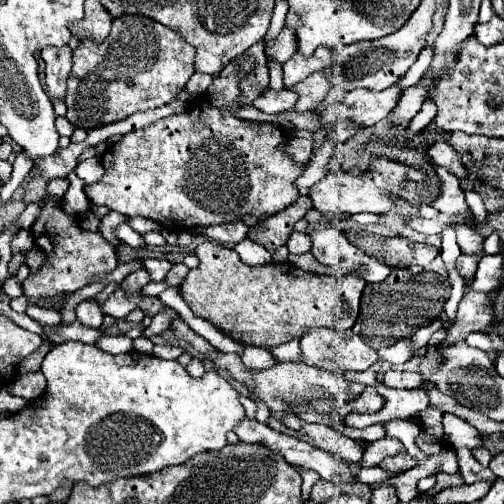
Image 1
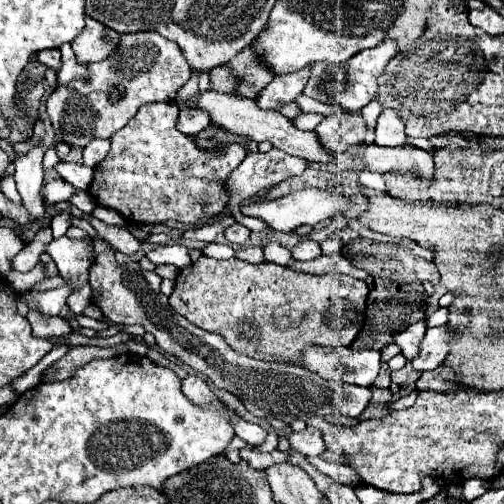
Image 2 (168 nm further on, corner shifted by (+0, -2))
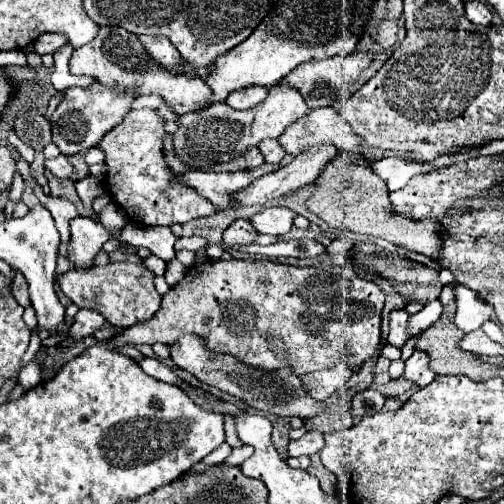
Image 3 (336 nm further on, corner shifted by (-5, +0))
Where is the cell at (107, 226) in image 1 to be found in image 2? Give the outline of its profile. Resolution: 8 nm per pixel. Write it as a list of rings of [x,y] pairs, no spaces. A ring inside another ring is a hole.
[[[109,247],[101,255],[97,255],[95,263],[91,265],[91,289],[93,289],[93,303],[99,305],[105,317],[119,325],[143,325],[149,333],[155,335],[157,345],[167,351],[169,355],[179,357],[185,365],[195,369],[201,375],[207,375],[219,389],[227,389],[237,395],[243,405],[255,417],[275,417],[285,421],[287,425],[295,419],[307,421],[311,415],[335,415],[345,413],[357,417],[363,413],[371,399],[369,387],[351,385],[351,393],[343,383],[321,379],[319,375],[287,363],[269,363],[251,359],[245,355],[235,353],[221,335],[213,335],[187,323],[185,317],[177,315],[169,305],[169,297],[159,291],[161,277],[155,271],[146,271],[139,264],[128,263],[119,266],[115,261],[115,247]],[[125,279],[125,281],[123,281]],[[329,389],[329,391],[327,391]]]

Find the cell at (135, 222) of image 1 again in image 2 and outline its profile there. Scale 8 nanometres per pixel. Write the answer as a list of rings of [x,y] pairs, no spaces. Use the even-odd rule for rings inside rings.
[[[99,205],[95,207],[93,217],[101,219],[101,221],[107,223],[107,225],[117,225],[117,227],[125,227],[125,225],[127,225],[127,221],[125,221],[117,211],[113,211],[113,209],[105,209],[105,207],[99,207]]]

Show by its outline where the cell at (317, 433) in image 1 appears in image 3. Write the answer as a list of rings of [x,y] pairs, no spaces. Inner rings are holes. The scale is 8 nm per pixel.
[[[310,431],[304,437],[300,437],[298,441],[290,441],[286,451],[290,457],[302,457],[302,455],[314,455],[324,447],[324,437],[322,433]]]

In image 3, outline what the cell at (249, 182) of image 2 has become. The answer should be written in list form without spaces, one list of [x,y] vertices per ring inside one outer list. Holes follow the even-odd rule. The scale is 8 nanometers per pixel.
[[[264,163],[262,169],[252,169],[252,173],[208,173],[208,171],[186,171],[180,177],[176,177],[176,183],[188,185],[208,201],[212,201],[218,207],[228,207],[230,199],[236,191],[250,185],[250,181],[256,181],[256,177],[262,177],[264,173],[276,171],[280,165],[268,165]]]

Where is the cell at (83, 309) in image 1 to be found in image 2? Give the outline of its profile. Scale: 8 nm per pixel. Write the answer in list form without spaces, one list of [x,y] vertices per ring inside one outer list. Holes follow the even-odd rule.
[[[69,237],[53,239],[45,253],[57,263],[59,273],[73,285],[73,293],[67,297],[67,305],[75,315],[83,315],[83,309],[91,303],[91,287],[89,287],[89,267],[91,267],[91,251],[93,243],[75,241]]]

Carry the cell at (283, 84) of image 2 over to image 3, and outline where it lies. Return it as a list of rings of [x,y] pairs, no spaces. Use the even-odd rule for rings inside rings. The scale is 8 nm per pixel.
[[[274,85],[256,109],[250,111],[234,111],[226,103],[210,105],[208,109],[200,109],[196,113],[180,115],[176,119],[178,129],[172,133],[174,153],[182,159],[184,165],[192,169],[204,169],[208,165],[208,135],[214,135],[214,155],[212,163],[224,163],[240,157],[248,147],[258,147],[264,139],[278,139],[286,127],[310,113],[310,107],[304,103],[300,93],[292,89],[284,89],[284,85]]]

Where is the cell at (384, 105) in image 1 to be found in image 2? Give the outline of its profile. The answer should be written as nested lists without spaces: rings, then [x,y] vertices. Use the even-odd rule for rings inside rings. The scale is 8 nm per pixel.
[[[345,111],[337,115],[327,115],[315,131],[319,139],[323,139],[327,147],[331,147],[331,151],[339,153],[347,145],[363,141],[367,135],[367,125],[359,111]]]

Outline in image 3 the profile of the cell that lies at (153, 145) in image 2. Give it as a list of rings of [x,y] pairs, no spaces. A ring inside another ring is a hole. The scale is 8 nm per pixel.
[[[142,109],[142,111],[130,111],[120,121],[120,125],[112,127],[100,139],[98,149],[104,151],[104,155],[106,155],[104,163],[108,165],[108,175],[106,175],[104,183],[106,183],[108,193],[112,195],[112,201],[118,203],[126,211],[126,217],[132,223],[152,225],[152,227],[154,225],[170,227],[172,223],[180,223],[182,225],[182,223],[188,223],[192,219],[212,215],[214,213],[214,205],[208,199],[200,197],[198,193],[192,193],[192,189],[186,189],[182,185],[172,185],[170,183],[174,179],[174,175],[168,171],[166,161],[164,161],[164,155],[162,155],[162,135],[164,135],[164,121],[158,115],[158,111],[154,111],[154,109]]]

